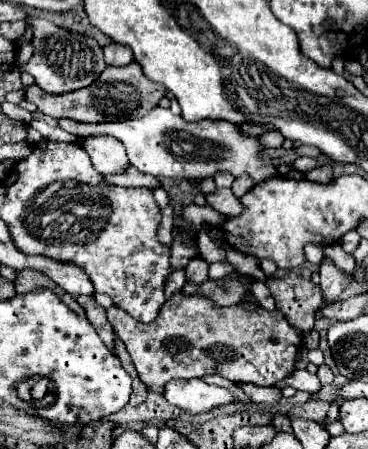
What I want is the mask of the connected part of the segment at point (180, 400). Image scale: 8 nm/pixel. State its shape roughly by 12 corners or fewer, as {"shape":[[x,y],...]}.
{"shape":[[172,379],[164,397],[190,415],[236,401],[200,379]]}

